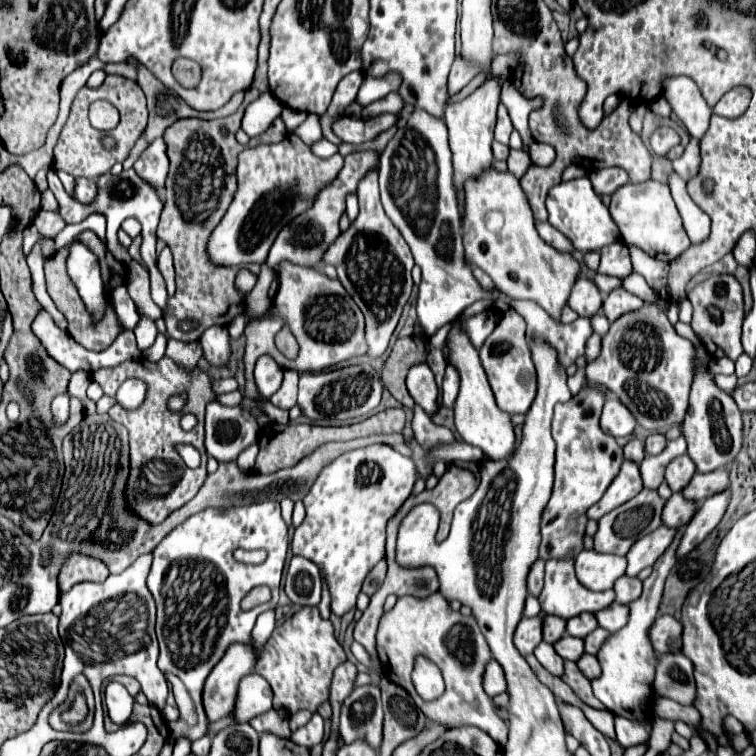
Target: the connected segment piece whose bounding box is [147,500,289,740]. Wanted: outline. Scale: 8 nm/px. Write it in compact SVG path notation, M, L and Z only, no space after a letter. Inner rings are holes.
M265 500L261 504L251 504L251 506L239 506L231 510L215 510L207 508L195 516L189 518L189 522L183 522L177 526L155 550L153 550L153 566L151 574L147 578L147 588L151 590L155 602L157 602L157 640L159 640L159 670L163 674L173 674L181 680L181 684L171 684L173 686L173 696L177 700L177 708L181 712L179 724L169 724L173 738L187 736L191 740L201 738L207 732L207 714L203 710L203 686L213 670L213 666L223 658L225 650L233 642L249 642L251 640L251 630L255 626L255 620L261 612L275 608L279 600L279 586L281 586L281 576L283 576L283 566L289 550L289 530L287 524L281 518L281 508L279 502L275 500ZM243 548L243 550L255 550L263 548L267 550L267 560L263 564L239 564L233 558L233 550ZM255 586L269 586L273 592L273 598L267 604L261 604L249 612L243 612L239 608L239 602L243 596L255 588Z

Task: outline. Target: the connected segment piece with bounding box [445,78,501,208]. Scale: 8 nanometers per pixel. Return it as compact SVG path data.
M491 78L489 82L483 82L477 90L473 90L465 100L449 104L445 110L445 124L449 128L449 146L455 162L455 186L459 190L461 208L463 208L463 182L471 176L477 176L483 168L491 166L493 162L491 142L493 142L499 94L501 94L499 78Z

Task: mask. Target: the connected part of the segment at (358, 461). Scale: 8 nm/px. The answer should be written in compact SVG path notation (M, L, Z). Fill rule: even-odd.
M373 444L367 448L351 450L335 458L331 466L323 468L311 492L307 494L307 498L303 498L307 516L303 524L295 528L291 550L293 554L311 558L319 568L325 570L329 590L331 590L333 614L343 616L345 612L355 608L357 596L361 592L365 578L369 576L373 566L385 558L385 524L393 516L393 510L397 510L411 494L415 484L415 474L417 474L417 468L411 458L401 456L397 450L393 450L387 444Z

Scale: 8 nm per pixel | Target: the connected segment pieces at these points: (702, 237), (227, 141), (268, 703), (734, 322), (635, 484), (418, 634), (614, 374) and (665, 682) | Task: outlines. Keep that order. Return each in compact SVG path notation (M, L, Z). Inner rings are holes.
M671 174L669 186L671 186L673 200L675 200L677 208L679 208L679 214L683 218L685 230L689 234L689 240L693 244L705 242L709 238L709 234L711 234L711 218L689 198L689 194L685 190L685 182L677 174Z
M249 88L241 108L235 114L219 120L183 118L165 130L170 167L165 182L165 208L157 227L157 238L163 240L173 252L176 292L169 297L164 321L167 335L175 340L199 340L207 326L225 326L233 320L233 316L245 314L245 300L241 300L243 296L235 290L235 274L239 272L239 266L213 264L207 254L207 242L235 198L237 152L243 150L243 146L235 140L237 118L243 116L245 106L257 96L259 92ZM221 128L225 128L227 134L221 132ZM180 320L195 321L197 328L183 332L178 326Z
M251 674L239 684L239 702L235 704L237 722L249 722L251 718L273 708L273 690L265 678Z
M719 274L711 276L699 286L695 286L687 294L689 302L693 304L693 322L691 328L695 334L701 336L707 352L711 358L727 356L737 360L743 354L741 346L741 324L745 318L745 304L743 304L743 288L733 274Z
M625 460L619 474L615 476L615 482L611 482L611 486L607 488L607 494L603 494L603 498L587 512L587 516L599 520L607 512L635 498L641 490L643 490L643 480L639 474L639 466L631 460Z
M435 594L427 600L415 600L415 598L399 598L395 608L387 612L377 630L377 652L383 662L385 676L403 686L419 706L419 710L431 718L433 722L439 722L449 728L457 728L463 724L477 726L485 730L495 742L501 746L507 742L509 728L507 724L495 714L491 698L485 694L481 686L481 678L485 672L485 664L491 660L489 644L485 636L479 630L477 622L465 622L465 616L461 612L451 610L451 604L445 596ZM383 654L387 660L383 660ZM423 656L431 660L443 674L445 678L445 692L441 698L423 702L419 694L415 694L413 682L411 682L411 672L415 658Z
M645 304L641 310L623 314L619 320L611 324L609 332L603 336L603 348L599 358L587 364L587 380L613 390L613 394L617 394L617 398L625 406L629 406L639 426L653 432L663 432L673 424L681 424L687 414L689 388L693 382L693 354L693 344L675 332L673 324L667 320L663 310L659 310L659 306Z
M661 654L655 672L655 692L679 704L693 706L697 686L693 676L693 662L683 654Z

